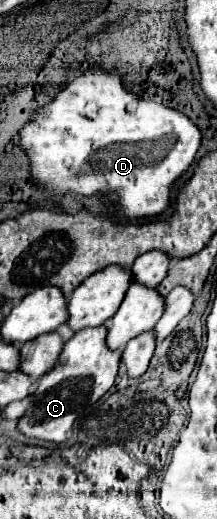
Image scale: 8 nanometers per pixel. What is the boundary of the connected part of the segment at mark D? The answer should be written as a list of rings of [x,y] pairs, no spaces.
[[[89,68],[83,76],[69,82],[45,108],[35,114],[35,120],[21,130],[21,144],[31,160],[31,176],[37,184],[53,194],[75,192],[81,196],[107,194],[121,202],[117,218],[141,220],[161,214],[169,204],[173,182],[191,166],[201,144],[199,128],[183,114],[151,100],[137,100],[127,92],[121,78],[101,68]]]

